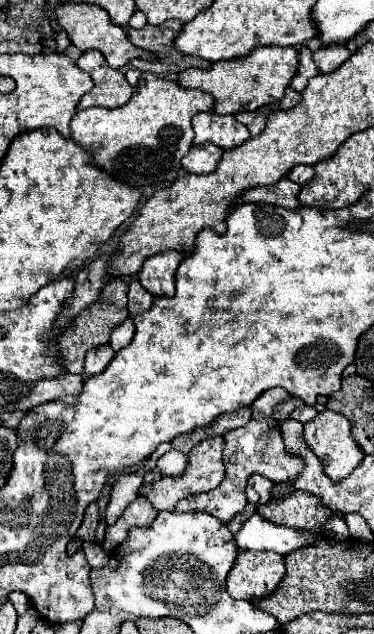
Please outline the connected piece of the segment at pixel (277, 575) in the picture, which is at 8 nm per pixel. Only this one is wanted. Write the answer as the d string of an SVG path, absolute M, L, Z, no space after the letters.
M240 552L228 578L226 590L236 600L264 598L278 588L286 574L284 556L278 552Z

